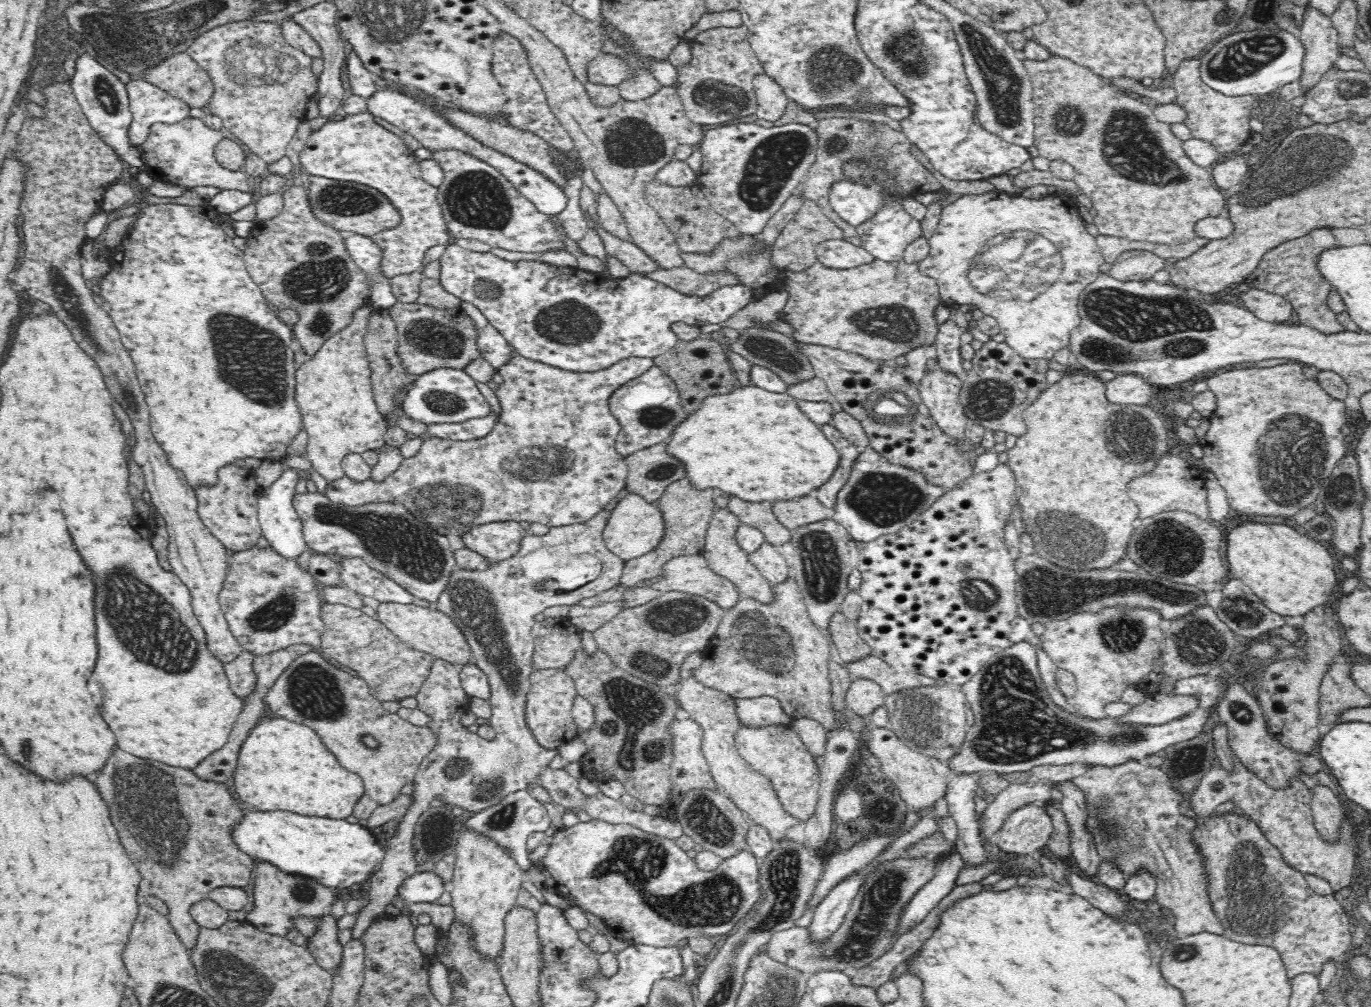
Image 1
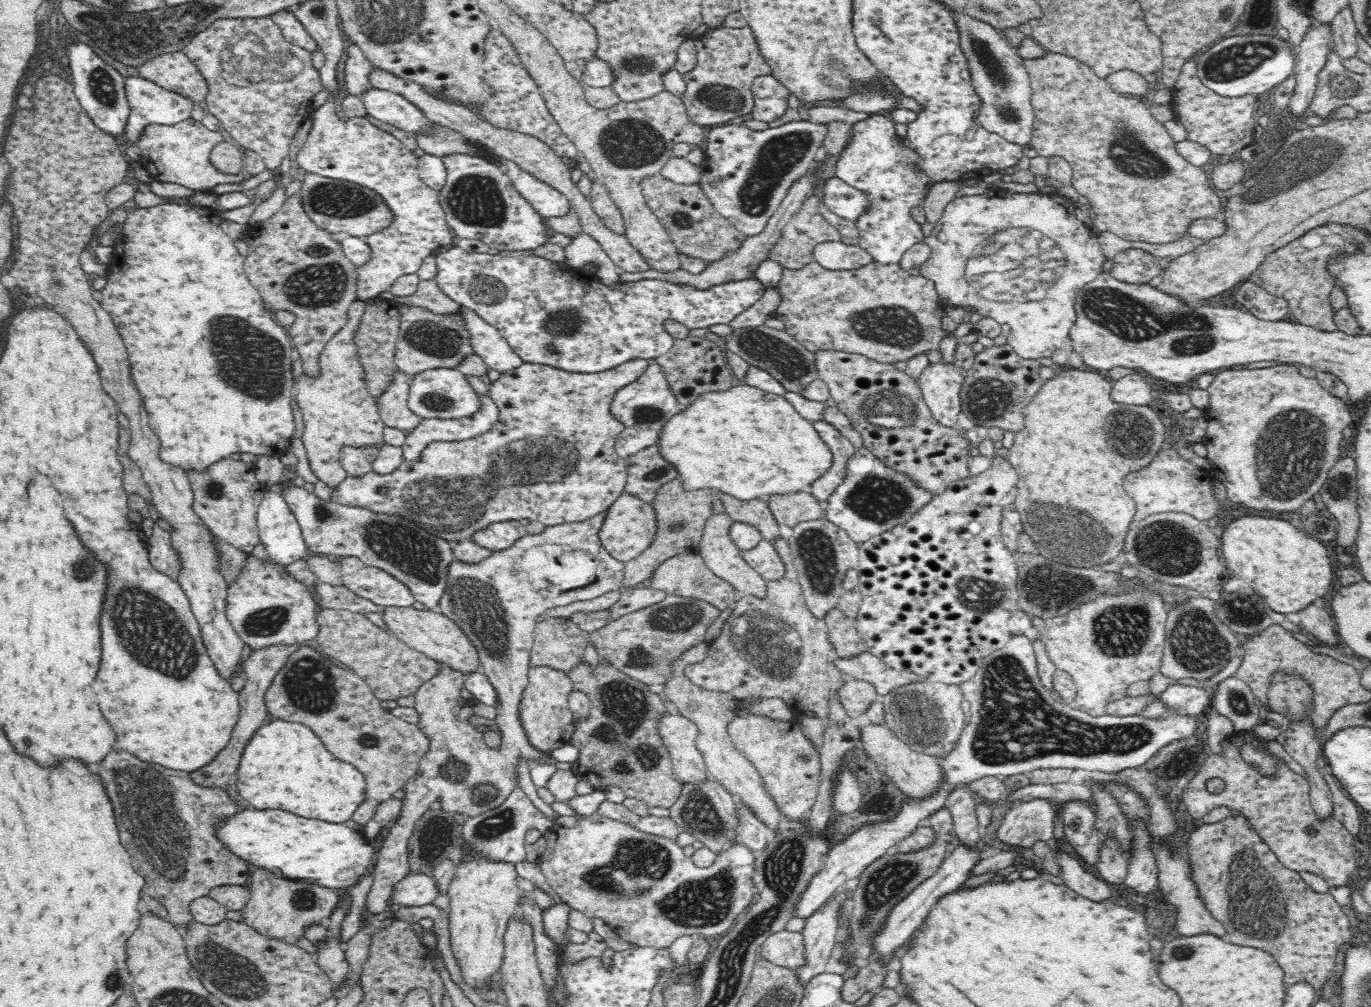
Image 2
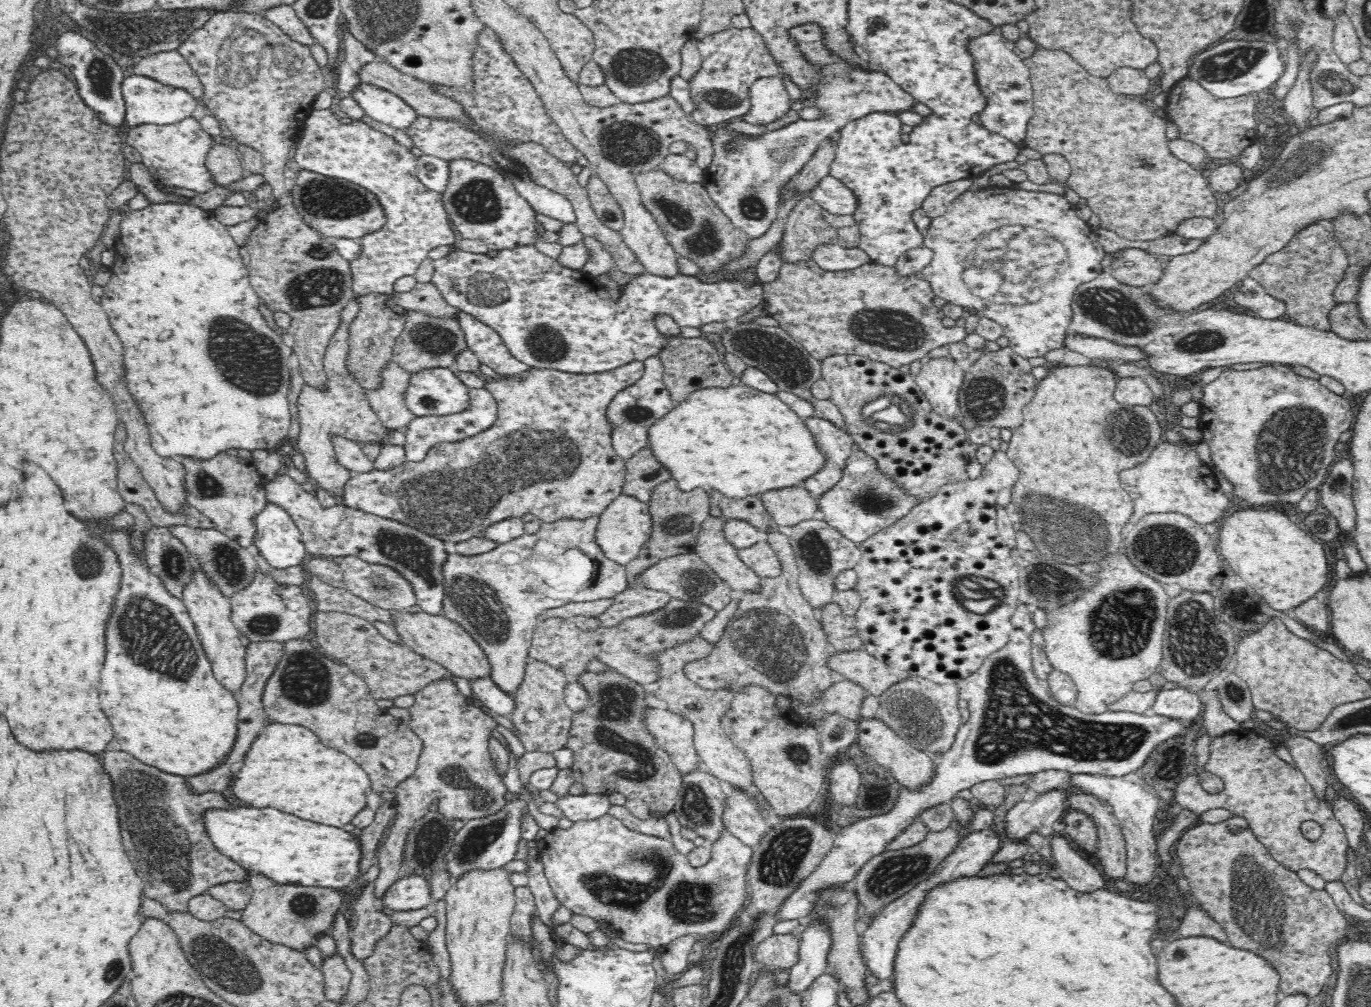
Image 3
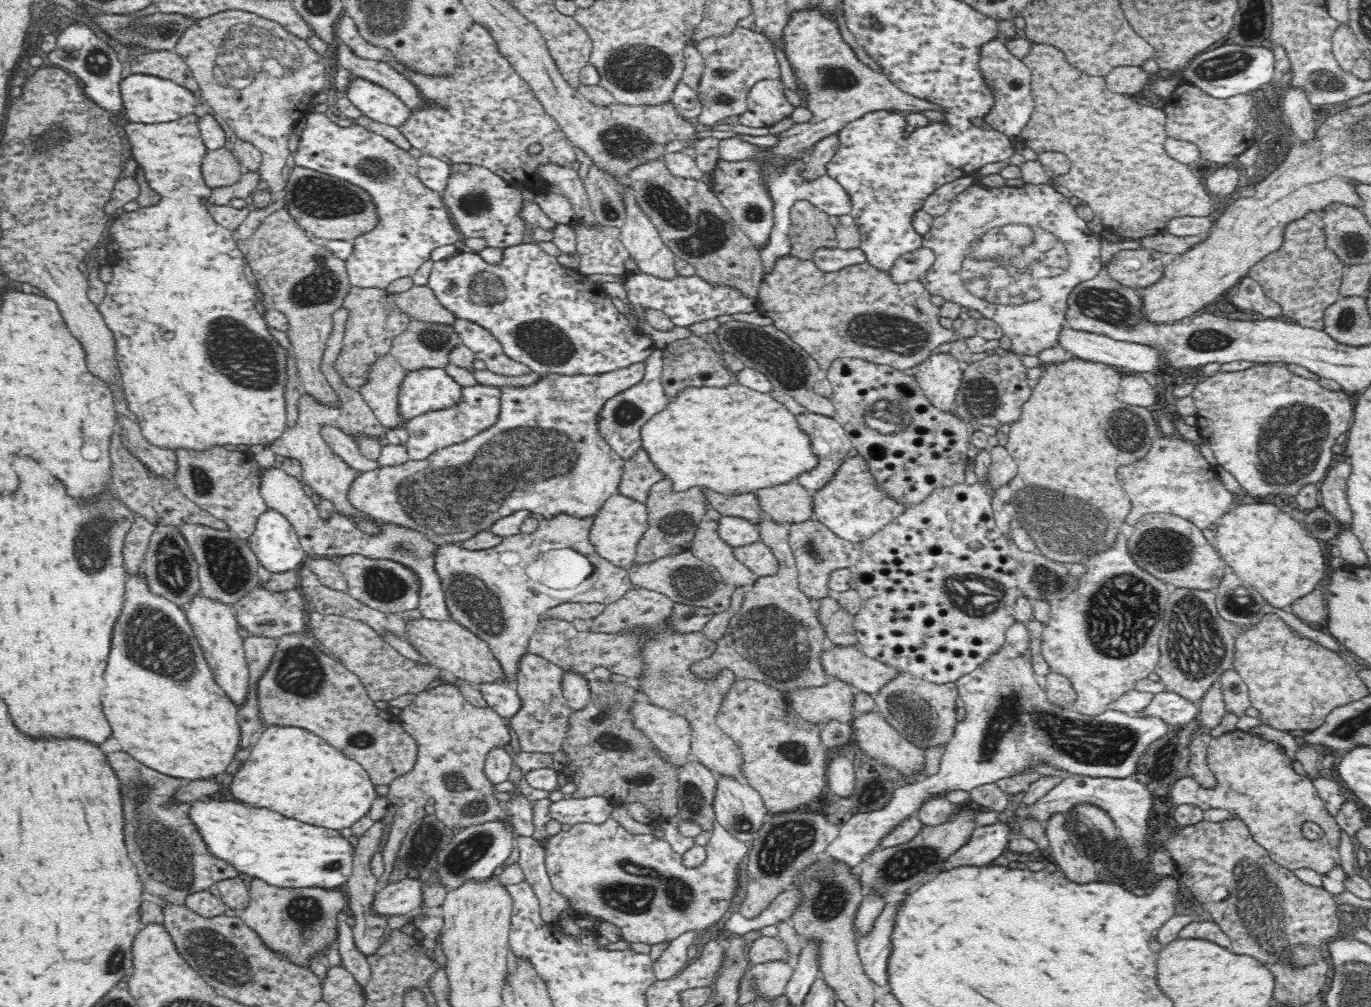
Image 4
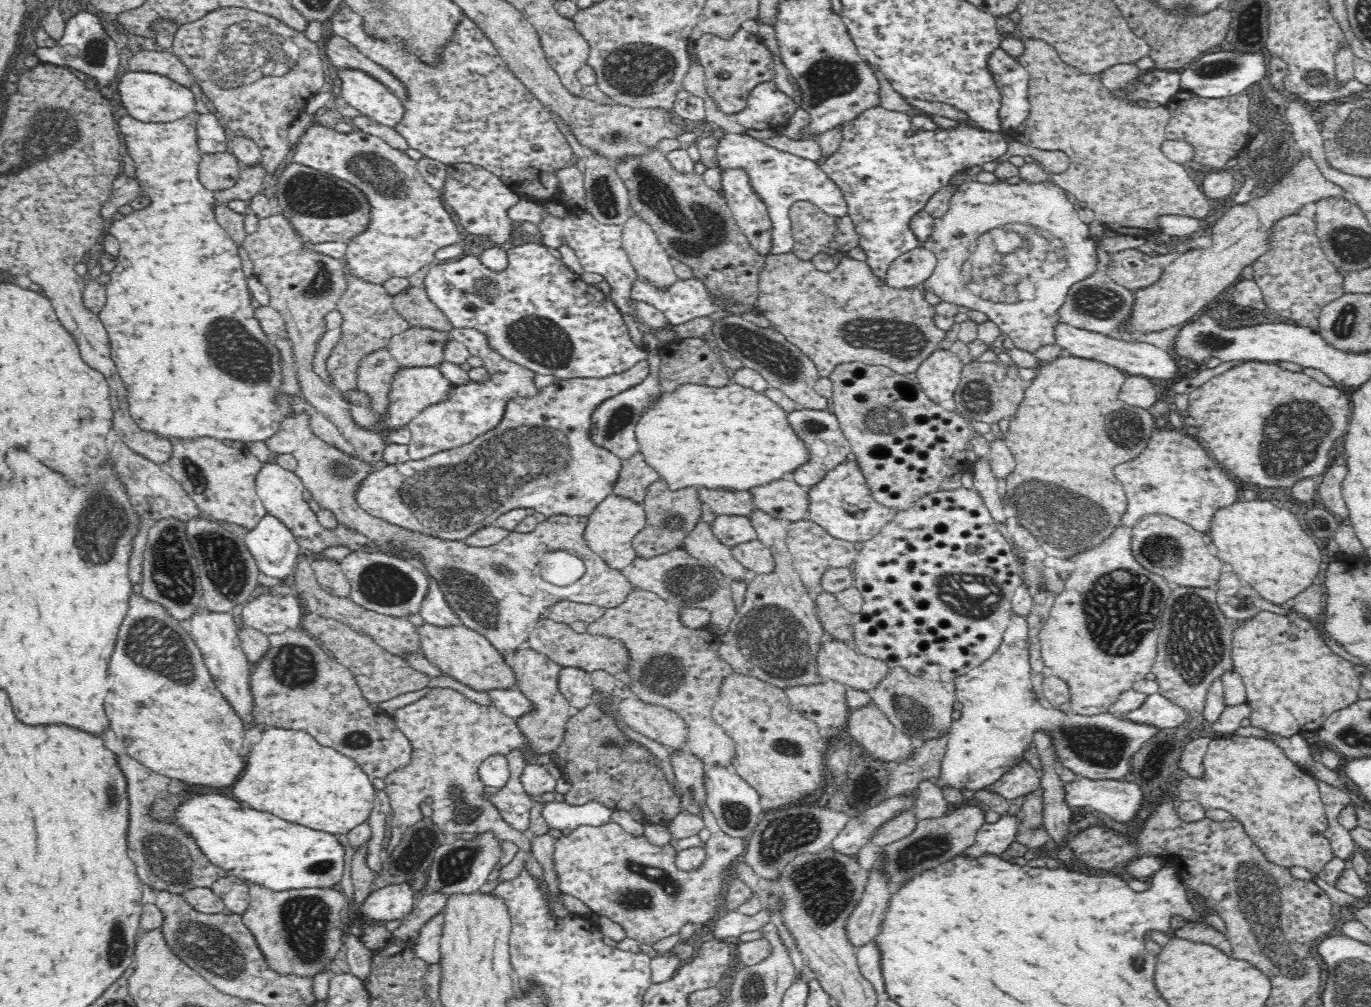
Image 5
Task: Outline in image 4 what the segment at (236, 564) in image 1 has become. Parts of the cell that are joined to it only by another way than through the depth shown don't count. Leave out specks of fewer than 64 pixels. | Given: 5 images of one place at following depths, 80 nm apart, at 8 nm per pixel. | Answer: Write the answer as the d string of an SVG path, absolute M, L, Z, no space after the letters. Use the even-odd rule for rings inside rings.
M257 586L250 594L234 603L232 608L243 633L274 639L286 634L306 631L308 606L296 588L290 592L270 593Z

